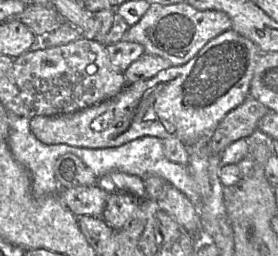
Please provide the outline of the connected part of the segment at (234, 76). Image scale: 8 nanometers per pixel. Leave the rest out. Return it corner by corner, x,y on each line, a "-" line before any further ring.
228,30
210,40
188,63
172,66
156,76
127,85
114,97
77,112
56,116
35,116
29,120
33,135
46,145
67,144
81,148
119,147
137,138
150,136
162,140
177,139
190,146
199,138
211,135
222,119
242,105
261,51
248,38

